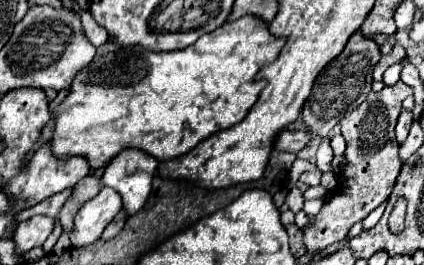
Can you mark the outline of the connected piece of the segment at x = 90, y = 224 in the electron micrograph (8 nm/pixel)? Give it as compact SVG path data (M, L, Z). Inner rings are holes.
M102 188L92 200L84 202L84 206L76 212L74 226L70 230L72 246L82 248L96 242L121 209L120 194L112 188Z

